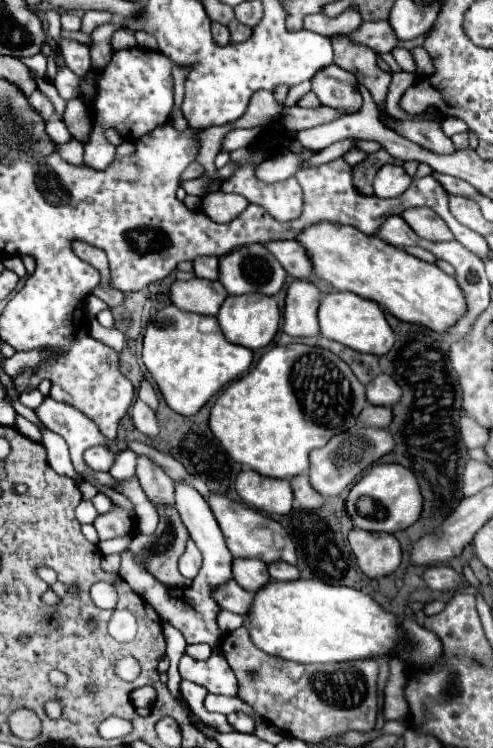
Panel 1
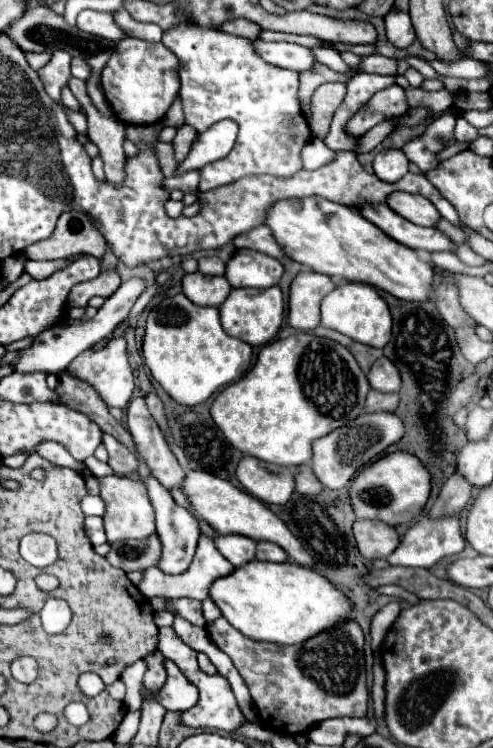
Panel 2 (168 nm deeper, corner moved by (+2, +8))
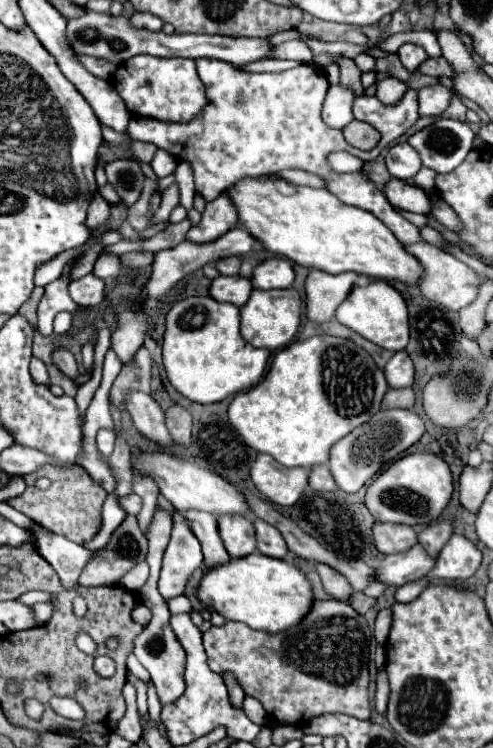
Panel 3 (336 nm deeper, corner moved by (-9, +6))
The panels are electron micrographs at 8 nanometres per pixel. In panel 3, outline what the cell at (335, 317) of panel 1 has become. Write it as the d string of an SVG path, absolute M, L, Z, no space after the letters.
M375 280L369 286L353 288L349 298L337 308L337 320L347 328L355 330L363 338L385 350L403 350L409 342L409 314L403 296L383 280Z

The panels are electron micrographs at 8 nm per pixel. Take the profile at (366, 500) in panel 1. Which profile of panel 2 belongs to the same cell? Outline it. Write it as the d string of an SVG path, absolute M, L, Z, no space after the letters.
M406 452L386 454L358 472L350 486L350 500L356 518L382 520L390 526L412 522L424 508L430 496L430 474L420 460Z

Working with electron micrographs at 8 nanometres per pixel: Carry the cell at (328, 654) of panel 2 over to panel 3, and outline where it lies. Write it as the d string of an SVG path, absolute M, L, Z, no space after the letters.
M315 600L307 618L285 630L283 634L263 634L263 630L251 630L241 622L227 622L225 626L211 626L203 634L207 652L207 664L215 674L233 674L247 696L253 696L263 704L267 714L277 722L289 722L301 726L313 716L321 714L347 714L359 720L369 720L369 670L363 656L367 654L369 626L367 620L357 614L351 604L339 600Z

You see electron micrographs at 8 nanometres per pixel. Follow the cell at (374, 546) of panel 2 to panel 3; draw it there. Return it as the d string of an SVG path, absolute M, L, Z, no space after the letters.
M377 522L373 526L373 536L377 550L383 554L399 554L407 552L417 544L417 534L411 526L405 524L383 524Z

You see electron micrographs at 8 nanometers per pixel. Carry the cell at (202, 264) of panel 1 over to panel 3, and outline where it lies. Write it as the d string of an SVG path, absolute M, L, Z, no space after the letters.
M239 256L221 258L219 262L215 262L215 268L217 268L221 274L225 274L225 276L239 274L239 268L241 268L241 258L239 258Z

